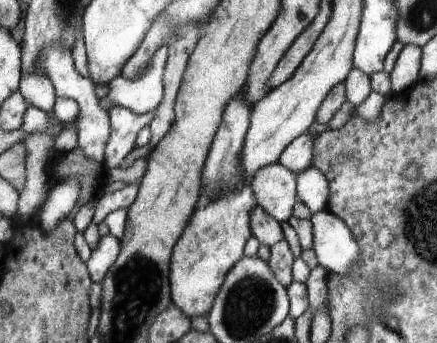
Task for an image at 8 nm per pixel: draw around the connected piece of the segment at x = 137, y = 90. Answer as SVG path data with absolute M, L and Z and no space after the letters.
M164 44L156 50L139 77L130 81L120 74L109 81L109 93L100 98L100 108L106 111L114 106L122 106L139 115L155 110L163 98L167 57L168 47Z

